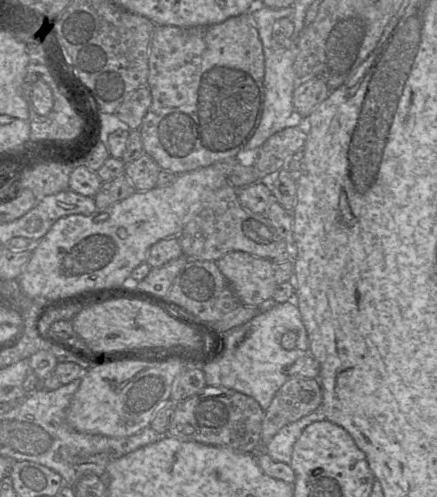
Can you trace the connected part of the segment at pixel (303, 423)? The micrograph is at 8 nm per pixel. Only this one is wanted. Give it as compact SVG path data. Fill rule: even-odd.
M313 412L282 427L265 446L265 453L274 461L291 464L295 442L298 440L303 430L316 421L319 421L319 418L318 415Z

